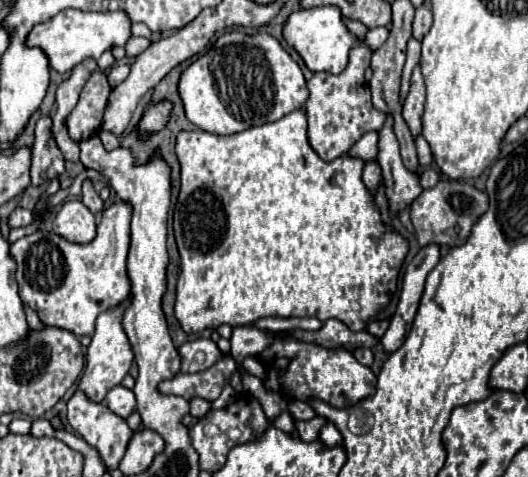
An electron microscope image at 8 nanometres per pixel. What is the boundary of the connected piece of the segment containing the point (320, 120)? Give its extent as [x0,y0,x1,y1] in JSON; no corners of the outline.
[306,45,386,161]

